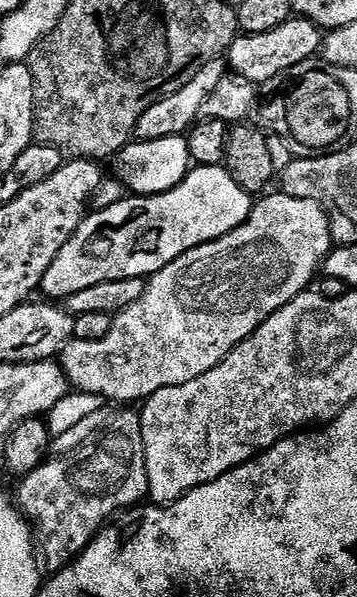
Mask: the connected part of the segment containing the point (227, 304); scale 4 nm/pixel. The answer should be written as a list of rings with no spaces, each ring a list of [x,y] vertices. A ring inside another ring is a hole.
[[[283,193],[272,194],[265,194],[253,206],[250,217],[245,223],[238,225],[238,229],[182,253],[182,257],[170,261],[170,265],[166,265],[156,275],[151,276],[144,283],[144,292],[138,297],[138,301],[134,301],[134,305],[130,305],[124,311],[119,311],[114,316],[110,333],[106,333],[106,337],[102,337],[102,341],[78,341],[77,339],[69,341],[58,356],[58,366],[68,378],[69,384],[77,392],[84,392],[85,395],[99,395],[105,401],[113,399],[116,403],[124,403],[120,405],[139,404],[141,401],[149,399],[154,393],[158,393],[158,389],[166,389],[174,385],[186,385],[186,381],[194,381],[194,377],[202,377],[202,373],[210,373],[210,369],[214,369],[214,365],[222,362],[239,343],[249,339],[275,311],[282,309],[282,305],[286,305],[294,297],[298,297],[304,291],[309,290],[321,270],[325,257],[334,246],[332,225],[328,221],[327,213],[314,201],[290,197]]]

